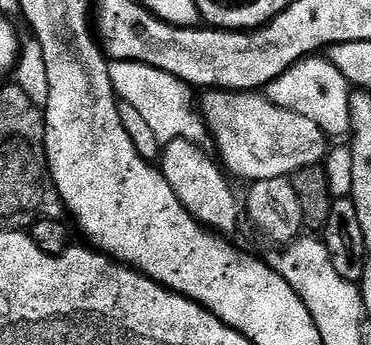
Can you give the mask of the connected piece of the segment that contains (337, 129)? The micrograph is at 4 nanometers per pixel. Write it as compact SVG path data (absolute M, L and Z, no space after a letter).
M312 55L298 61L285 75L267 86L266 97L275 105L285 107L289 111L297 111L306 117L321 119L325 126L328 138L343 139L343 136L352 132L351 127L351 94L352 86L343 78L341 71L330 60L324 61L318 56Z

